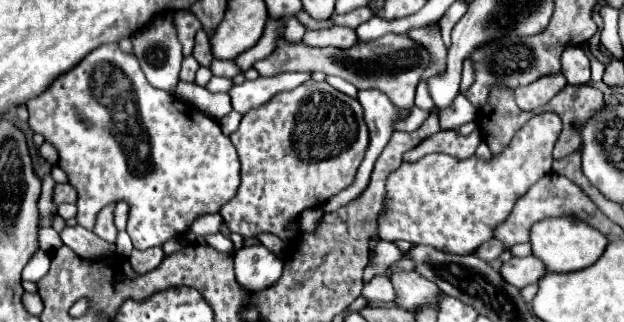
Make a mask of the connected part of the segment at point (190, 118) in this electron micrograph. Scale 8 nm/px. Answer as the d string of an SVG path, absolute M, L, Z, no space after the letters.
M104 44L100 48L96 48L94 52L90 52L74 70L66 72L64 76L60 76L58 80L54 80L54 84L48 88L48 92L40 94L38 98L32 98L28 100L28 112L30 112L30 118L28 118L28 124L34 132L42 134L46 142L50 142L56 150L58 150L58 166L68 174L68 182L76 188L78 192L78 214L76 214L76 220L80 226L88 228L94 226L94 218L96 214L112 204L112 202L126 202L130 206L130 212L128 212L128 224L126 224L126 232L130 234L132 244L136 250L148 250L148 248L154 248L154 246L162 246L166 240L186 232L192 224L192 220L200 214L206 214L206 212L218 212L220 206L224 202L228 202L234 194L236 194L236 186L240 182L240 162L238 162L238 154L236 154L236 148L234 144L230 142L230 138L220 130L220 124L216 120L212 120L210 116L206 116L206 122L202 122L204 118L200 118L200 114L196 114L194 118L194 110L192 106L188 108L184 102L180 102L176 96L168 94L168 92L162 92L158 88L152 88L144 76L144 72L140 70L140 64L136 60L136 56L130 56L130 54L124 54L118 44Z

